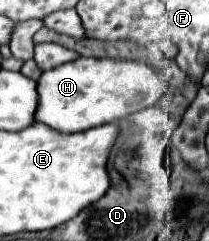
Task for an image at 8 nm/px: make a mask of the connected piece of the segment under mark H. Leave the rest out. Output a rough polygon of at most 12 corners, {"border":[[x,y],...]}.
{"border":[[79,57],[37,79],[35,121],[75,133],[155,105],[147,63]]}

